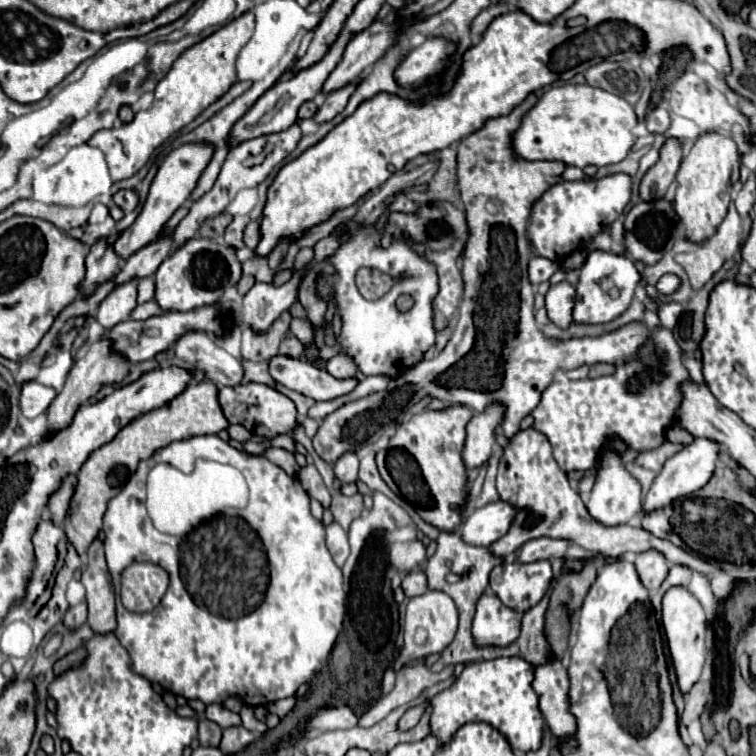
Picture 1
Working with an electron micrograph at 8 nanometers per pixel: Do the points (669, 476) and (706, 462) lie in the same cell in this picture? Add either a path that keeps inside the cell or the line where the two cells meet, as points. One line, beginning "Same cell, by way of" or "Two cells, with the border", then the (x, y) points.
Same cell, by way of (674, 465), (703, 454)

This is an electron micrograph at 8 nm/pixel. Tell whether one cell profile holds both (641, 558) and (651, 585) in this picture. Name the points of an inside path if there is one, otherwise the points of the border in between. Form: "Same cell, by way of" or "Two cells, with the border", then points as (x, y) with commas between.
Same cell, by way of (649, 585)

